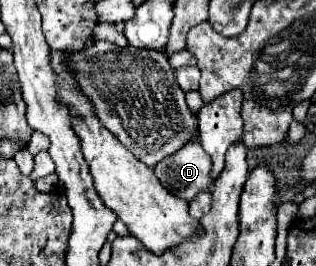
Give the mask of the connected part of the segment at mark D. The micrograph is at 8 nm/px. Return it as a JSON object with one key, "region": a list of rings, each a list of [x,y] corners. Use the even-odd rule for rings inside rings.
{"region":[[[200,143],[186,145],[184,149],[174,153],[172,157],[162,159],[154,167],[154,173],[160,179],[160,183],[170,193],[186,201],[200,195],[202,191],[212,191],[214,179],[210,171],[212,161]]]}

